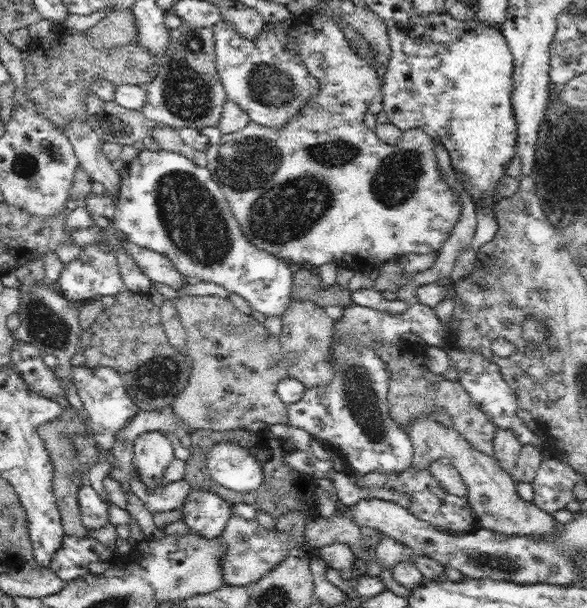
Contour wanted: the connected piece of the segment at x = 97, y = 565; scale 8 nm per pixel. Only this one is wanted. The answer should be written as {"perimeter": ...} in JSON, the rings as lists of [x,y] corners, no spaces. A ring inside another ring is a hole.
{"perimeter":[[[65,534],[50,570],[64,581],[78,579],[82,575],[102,575],[112,567],[113,550],[96,538],[72,537]]]}

